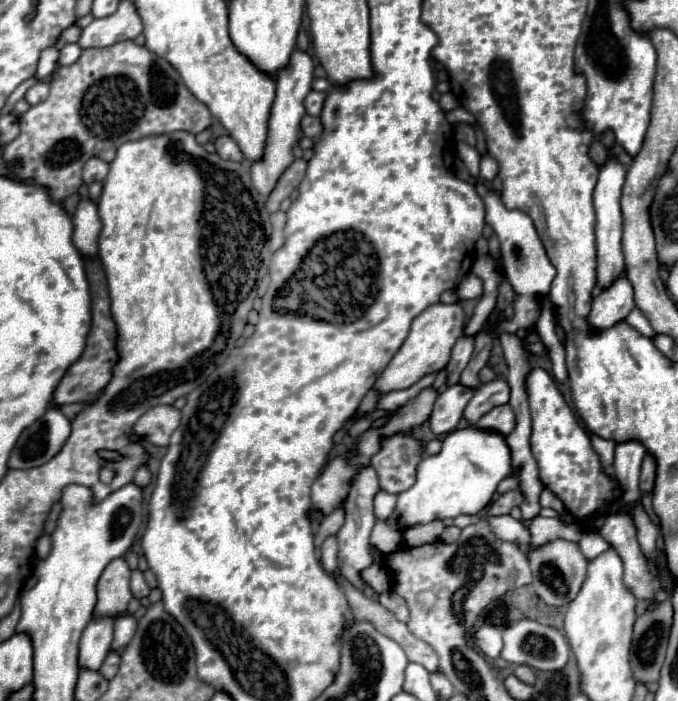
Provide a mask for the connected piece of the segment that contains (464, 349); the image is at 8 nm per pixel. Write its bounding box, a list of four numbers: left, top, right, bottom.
[446,336,474,386]

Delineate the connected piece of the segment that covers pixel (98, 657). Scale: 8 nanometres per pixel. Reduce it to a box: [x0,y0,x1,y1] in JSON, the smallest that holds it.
[78,618,114,670]

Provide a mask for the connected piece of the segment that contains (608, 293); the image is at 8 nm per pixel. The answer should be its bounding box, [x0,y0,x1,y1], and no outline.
[590,272,634,330]

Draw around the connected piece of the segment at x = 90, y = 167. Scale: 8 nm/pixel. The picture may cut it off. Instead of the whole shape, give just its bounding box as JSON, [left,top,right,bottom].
[84,158,108,184]

